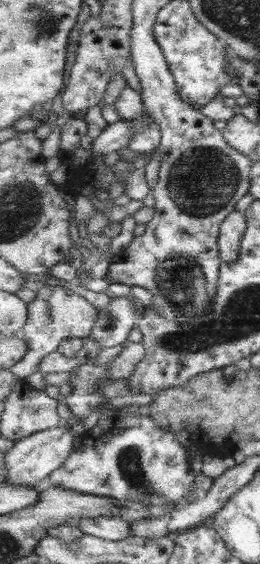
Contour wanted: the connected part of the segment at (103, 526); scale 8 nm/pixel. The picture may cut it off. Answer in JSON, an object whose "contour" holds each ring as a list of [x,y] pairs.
{"contour":[[[115,515],[80,519],[78,526],[84,534],[98,536],[105,540],[120,541],[133,535],[132,524]]]}

